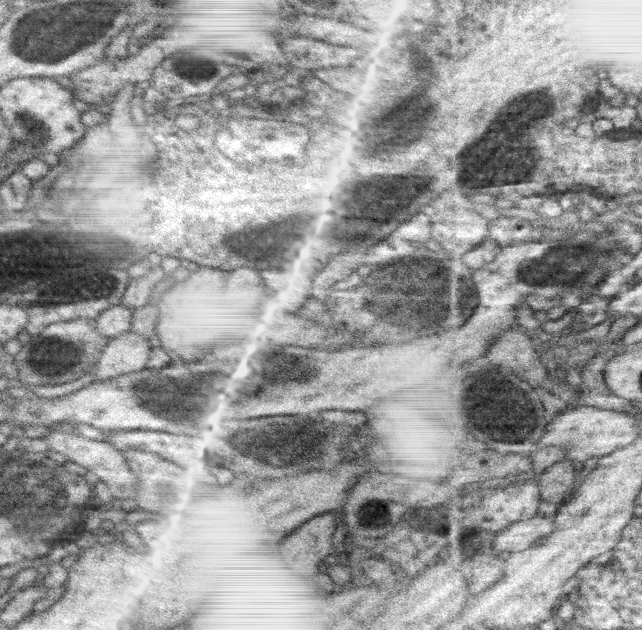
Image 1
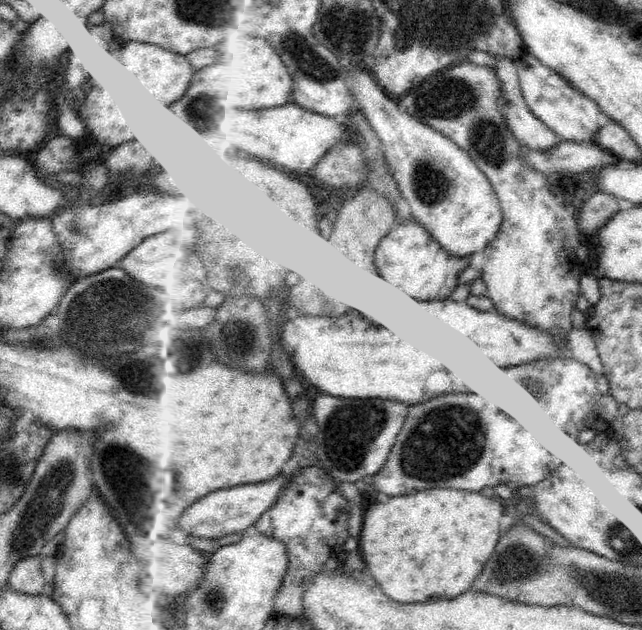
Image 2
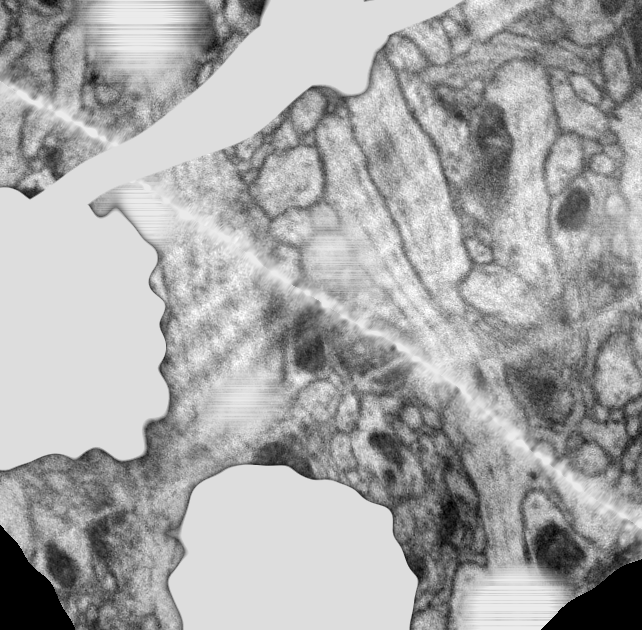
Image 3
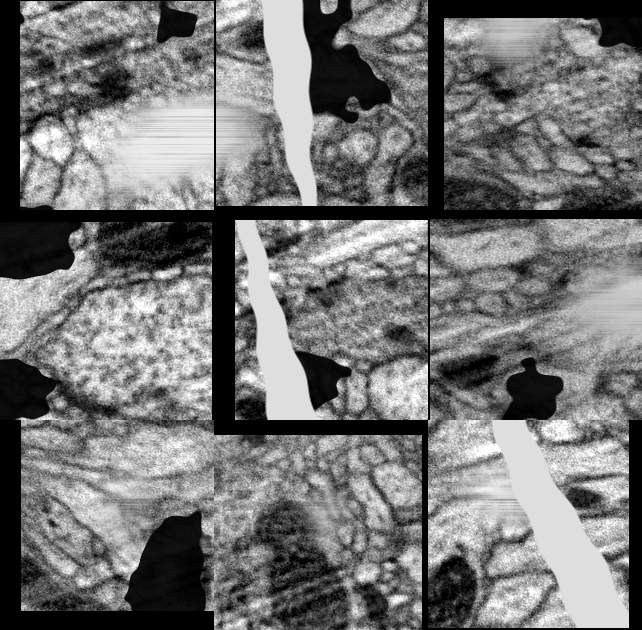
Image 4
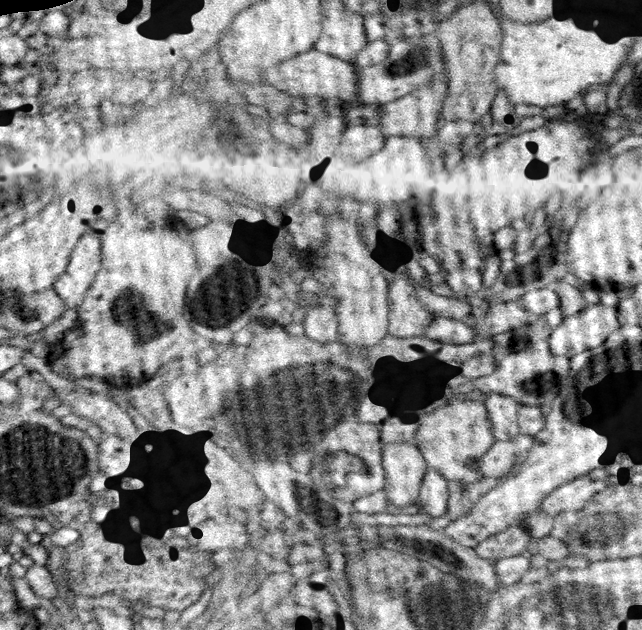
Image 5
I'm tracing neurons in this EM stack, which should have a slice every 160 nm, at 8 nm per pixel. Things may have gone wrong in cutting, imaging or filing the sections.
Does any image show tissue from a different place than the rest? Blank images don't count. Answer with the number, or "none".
2

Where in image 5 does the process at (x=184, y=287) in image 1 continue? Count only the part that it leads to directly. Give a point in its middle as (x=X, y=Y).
(x=453, y=437)

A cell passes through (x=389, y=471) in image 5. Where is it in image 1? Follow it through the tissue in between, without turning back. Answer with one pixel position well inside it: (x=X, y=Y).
(x=244, y=288)

